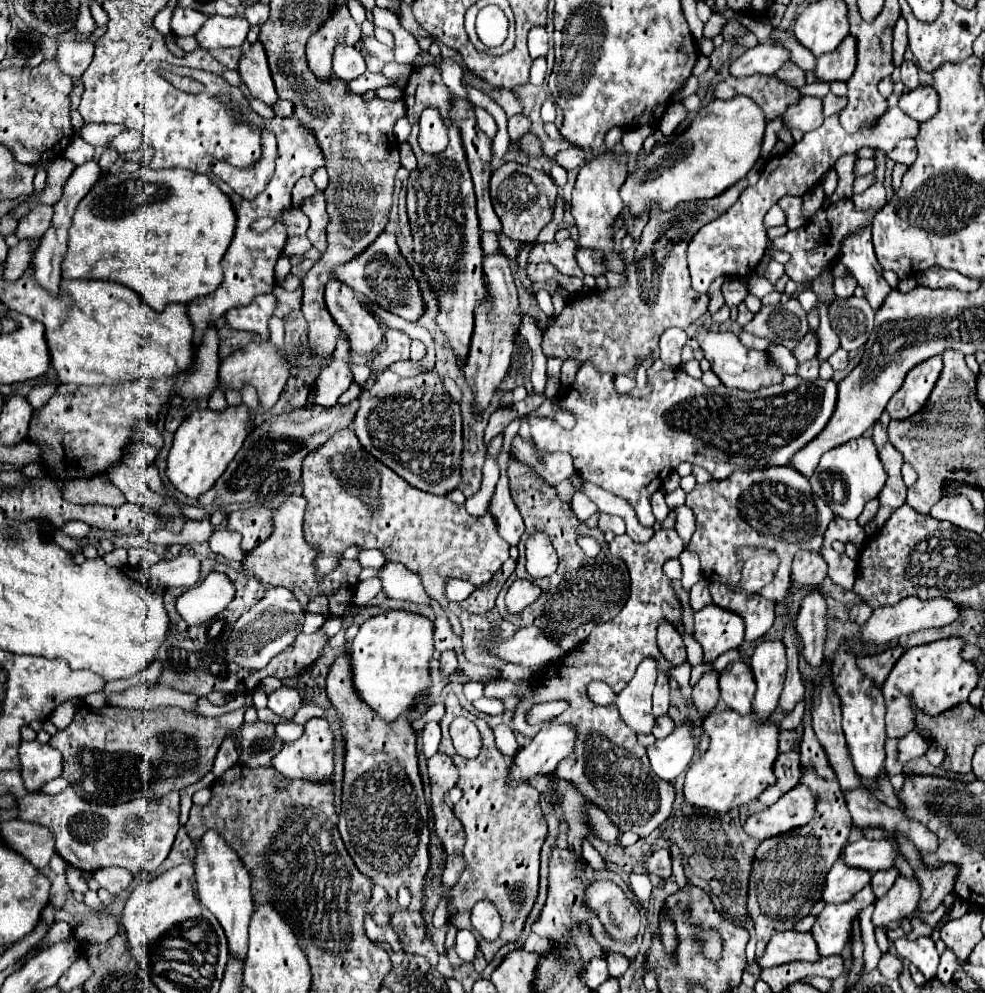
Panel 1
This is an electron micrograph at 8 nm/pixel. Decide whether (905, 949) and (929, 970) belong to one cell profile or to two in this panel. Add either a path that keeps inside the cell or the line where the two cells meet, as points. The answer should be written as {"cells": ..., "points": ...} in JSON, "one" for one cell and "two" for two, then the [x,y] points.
{"cells":"one","points":[[920,956]]}

